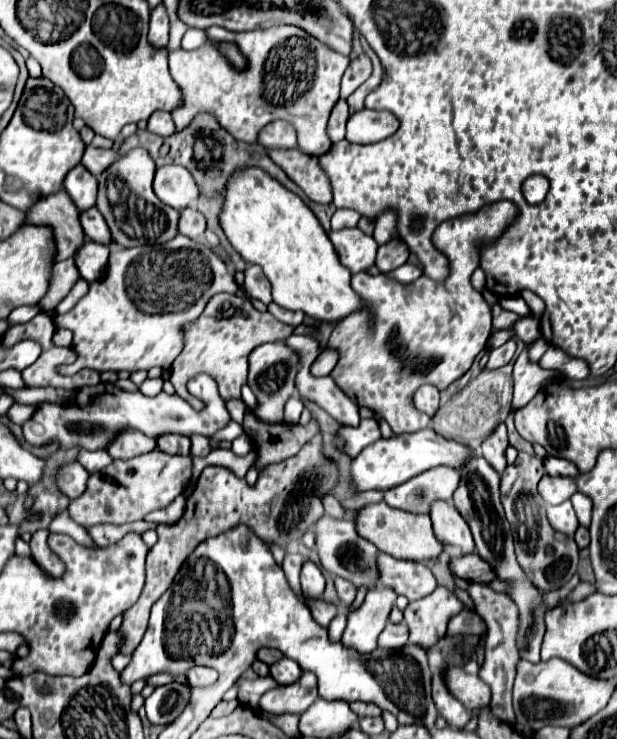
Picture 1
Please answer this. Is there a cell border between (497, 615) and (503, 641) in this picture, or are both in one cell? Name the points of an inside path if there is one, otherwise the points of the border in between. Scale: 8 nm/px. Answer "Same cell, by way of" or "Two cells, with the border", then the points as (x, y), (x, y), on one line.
Same cell, by way of (506, 629)

